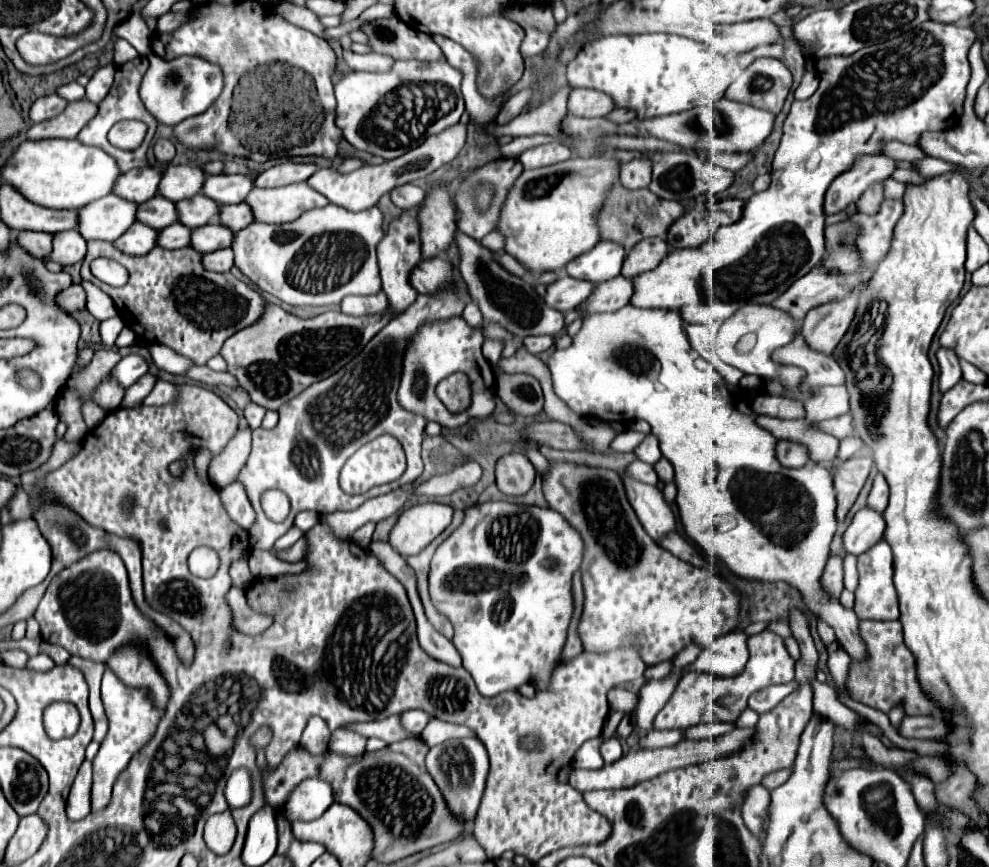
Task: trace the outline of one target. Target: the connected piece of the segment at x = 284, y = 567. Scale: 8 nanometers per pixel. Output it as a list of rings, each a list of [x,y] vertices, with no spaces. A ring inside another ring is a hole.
[[[252,551],[250,553],[250,571],[254,577],[276,577],[282,573],[300,573],[306,569],[304,561],[298,561],[294,565],[278,561],[270,551]]]

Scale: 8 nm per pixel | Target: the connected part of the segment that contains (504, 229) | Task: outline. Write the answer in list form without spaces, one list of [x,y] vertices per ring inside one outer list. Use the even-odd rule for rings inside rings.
[[[570,157],[564,163],[522,171],[514,181],[496,231],[504,237],[504,251],[518,259],[530,273],[562,271],[572,259],[590,251],[598,241],[596,213],[604,203],[606,189],[618,183],[620,163],[606,157]]]

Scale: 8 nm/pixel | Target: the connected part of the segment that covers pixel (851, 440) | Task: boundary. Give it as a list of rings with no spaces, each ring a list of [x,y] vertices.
[[[848,437],[840,441],[840,451],[838,451],[838,461],[846,461],[854,457],[862,449],[862,441],[858,437]]]

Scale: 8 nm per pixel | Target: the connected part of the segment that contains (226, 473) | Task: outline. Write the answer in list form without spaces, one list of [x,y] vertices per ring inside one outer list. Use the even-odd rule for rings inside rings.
[[[250,427],[238,429],[236,437],[232,437],[232,441],[226,445],[226,449],[212,459],[208,475],[214,485],[224,487],[236,479],[238,469],[244,465],[248,451],[250,451],[250,435],[252,435]]]

